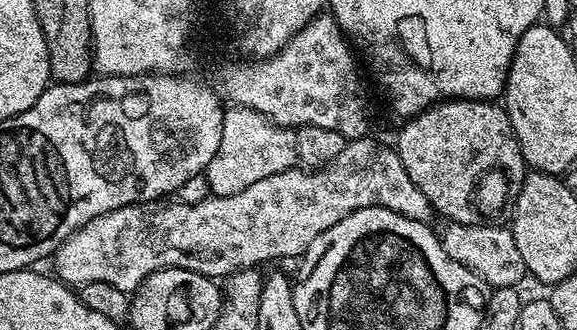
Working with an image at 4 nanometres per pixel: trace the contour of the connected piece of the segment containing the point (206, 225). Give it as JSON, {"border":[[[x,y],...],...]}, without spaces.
{"border":[[[374,136],[347,141],[344,152],[331,162],[311,172],[306,168],[291,168],[276,176],[258,180],[248,188],[232,196],[207,196],[202,202],[175,200],[147,208],[145,205],[121,206],[107,214],[91,220],[87,226],[77,230],[52,255],[53,273],[59,282],[81,286],[85,282],[116,284],[127,292],[138,289],[139,284],[152,272],[164,268],[184,268],[192,272],[207,274],[215,280],[233,276],[247,268],[254,268],[257,262],[268,262],[272,258],[294,258],[305,255],[311,246],[332,224],[344,220],[360,208],[383,206],[405,218],[429,223],[436,211],[424,194],[408,176],[408,168],[400,160],[393,145],[381,146]]]}

